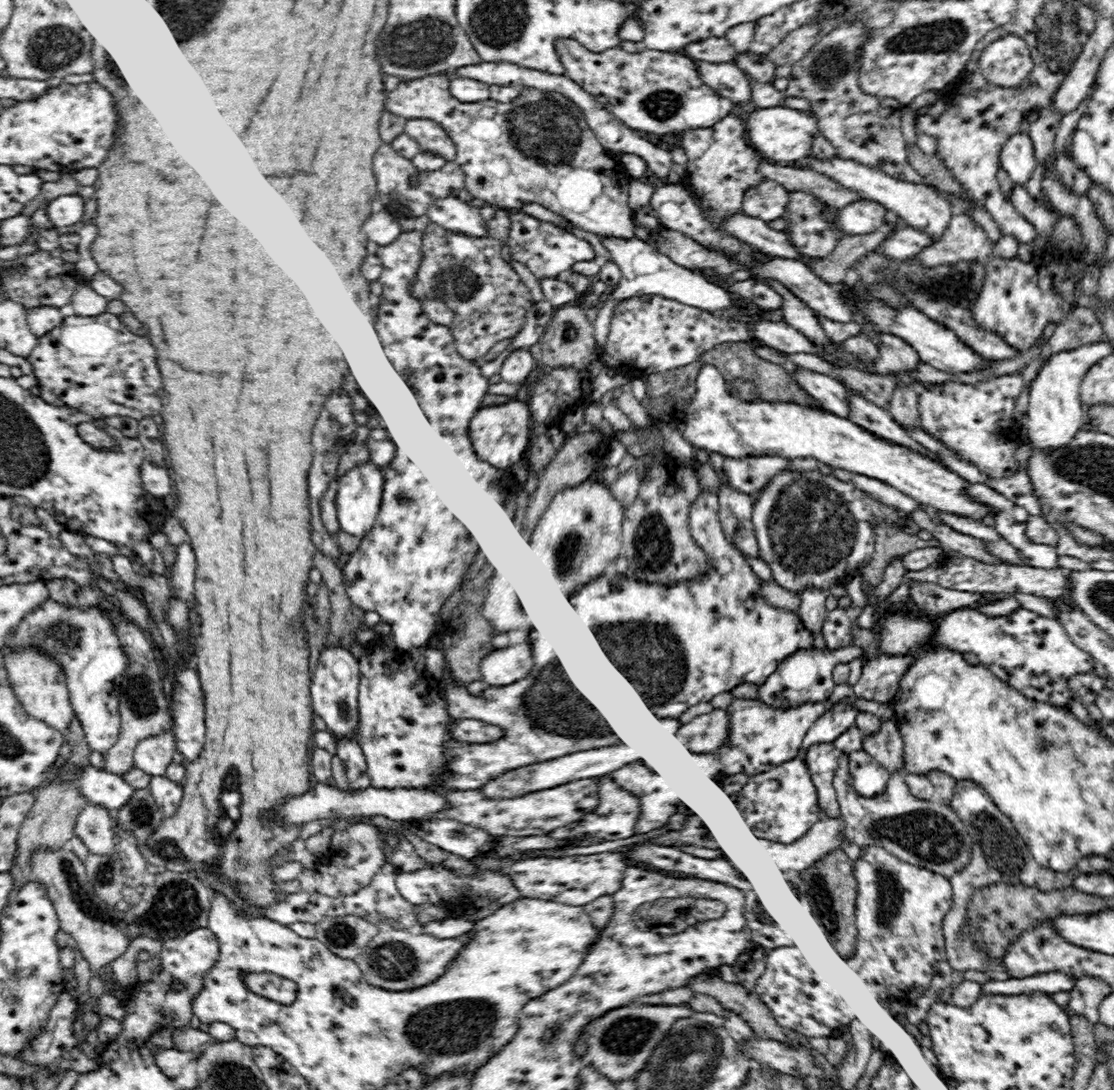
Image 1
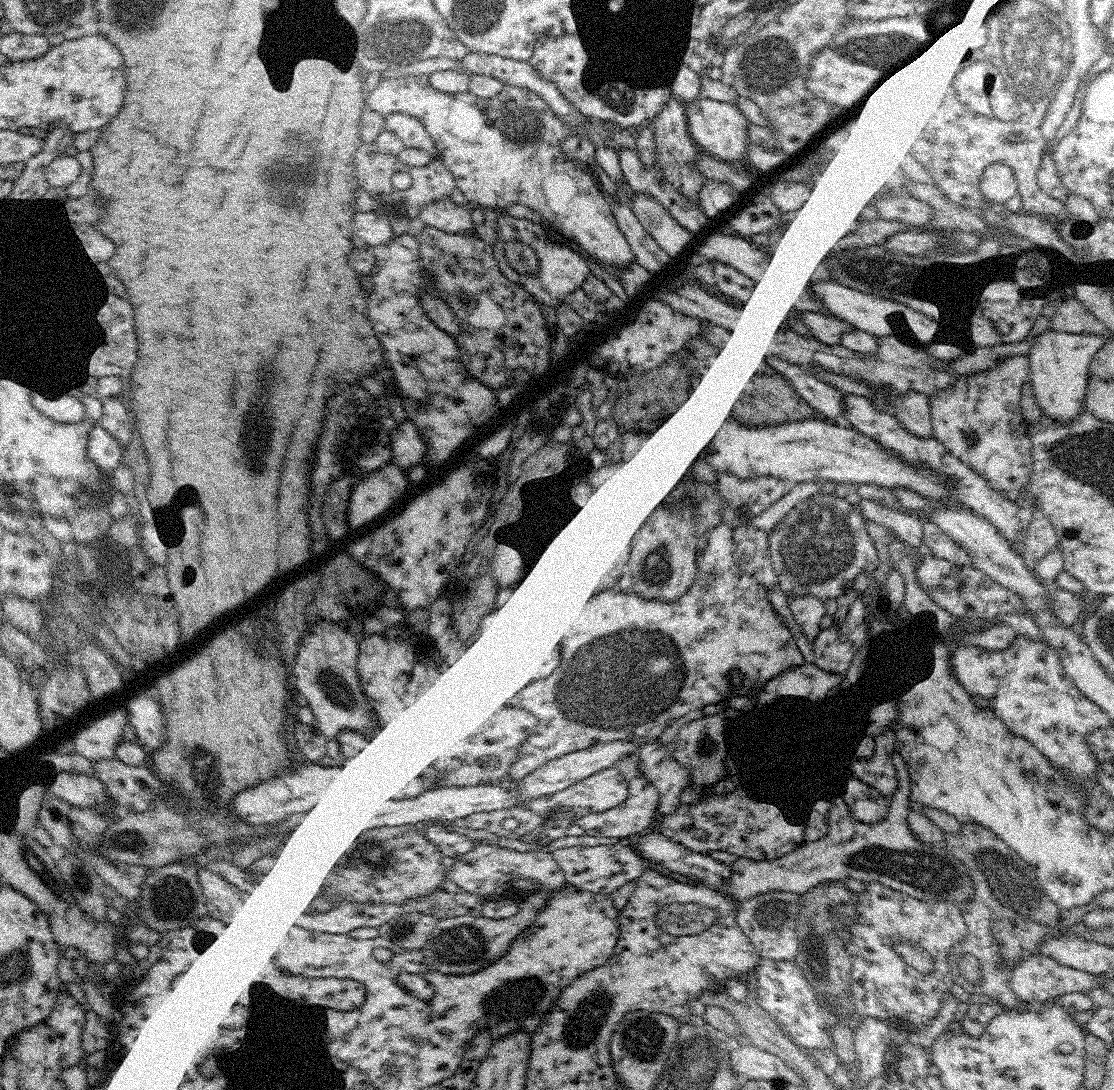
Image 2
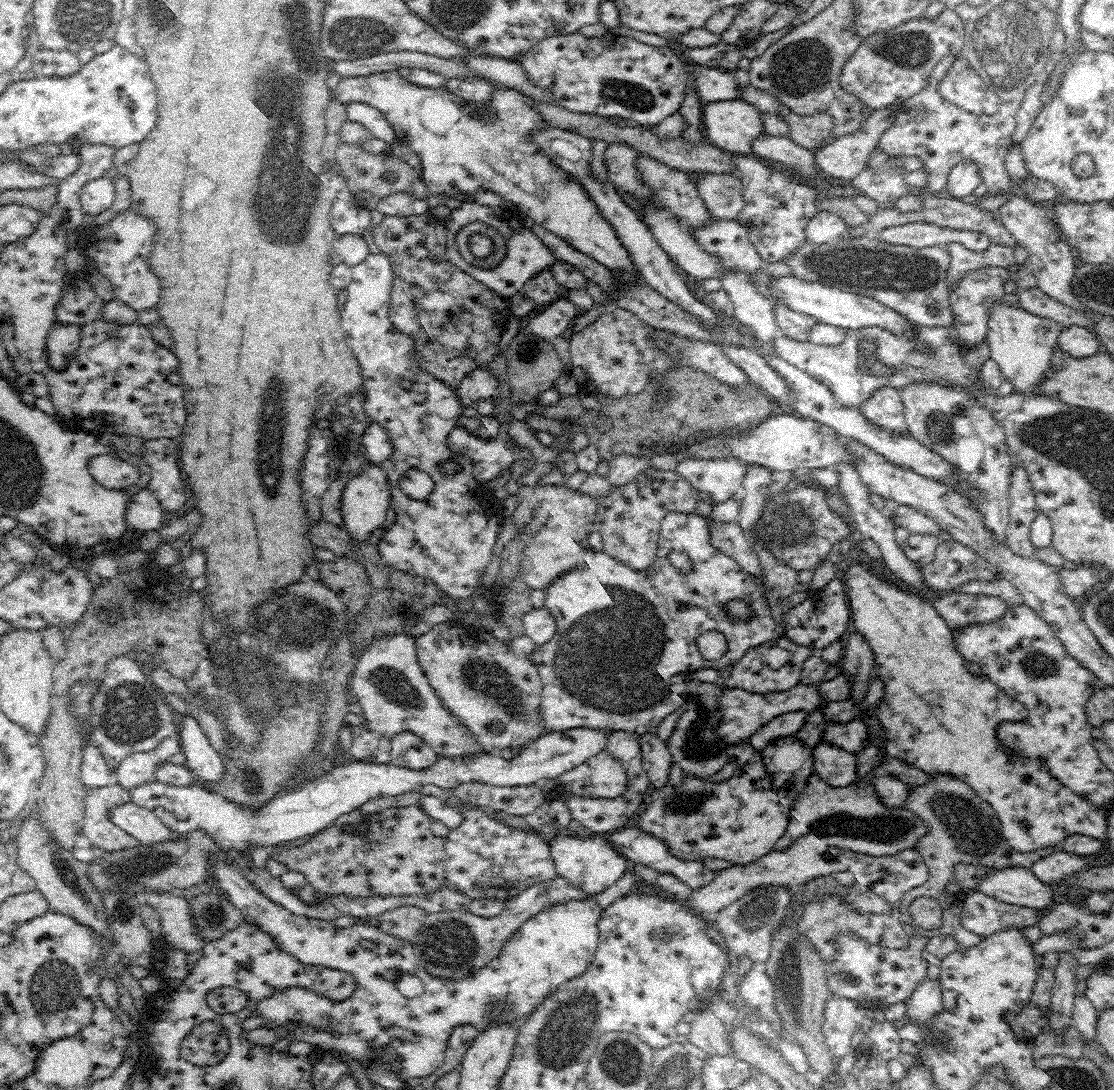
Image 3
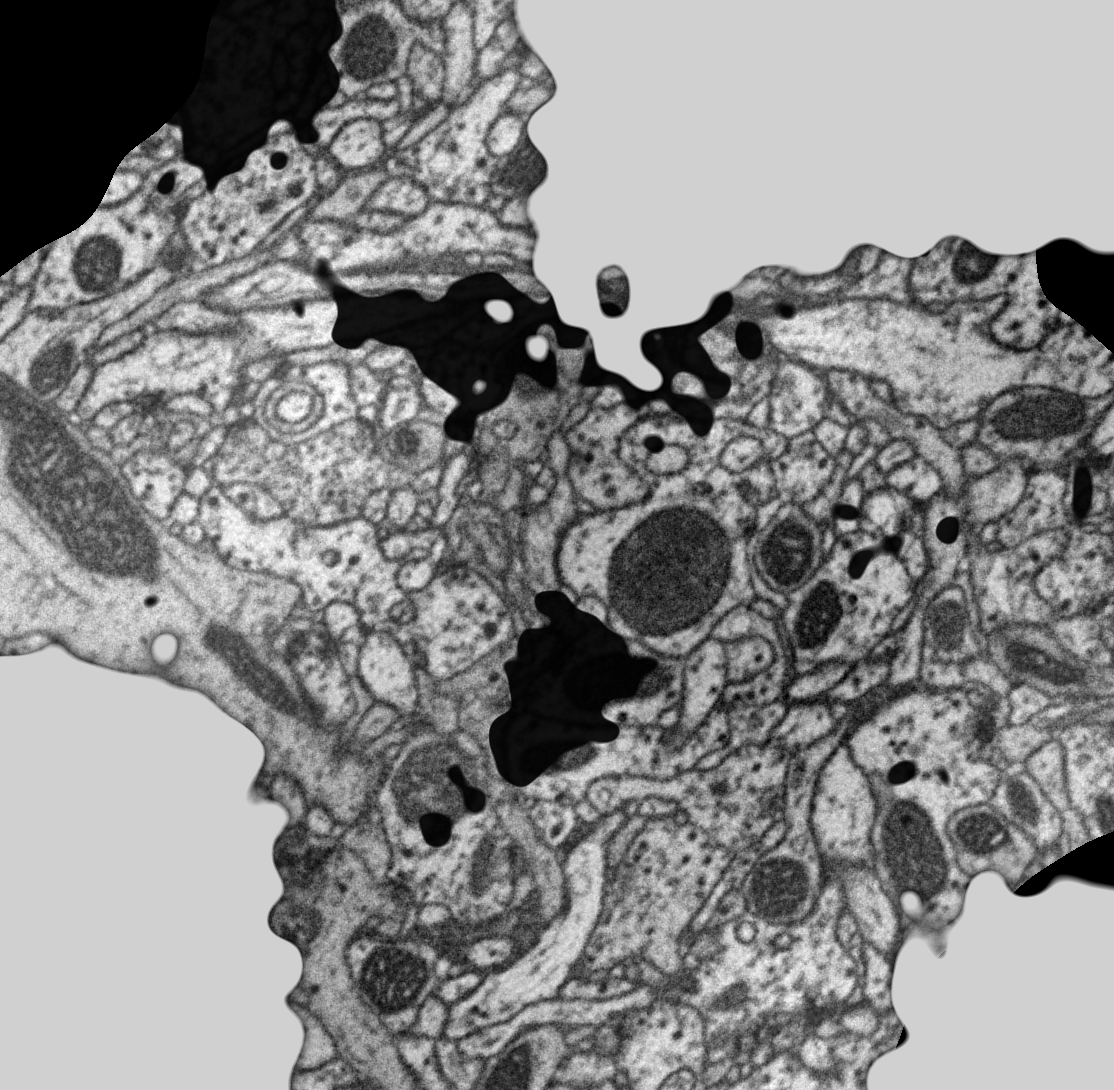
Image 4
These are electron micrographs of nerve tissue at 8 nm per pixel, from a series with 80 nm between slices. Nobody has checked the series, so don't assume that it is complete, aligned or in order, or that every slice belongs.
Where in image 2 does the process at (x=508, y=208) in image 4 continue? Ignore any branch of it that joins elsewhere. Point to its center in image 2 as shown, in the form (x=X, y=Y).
(x=871, y=314)

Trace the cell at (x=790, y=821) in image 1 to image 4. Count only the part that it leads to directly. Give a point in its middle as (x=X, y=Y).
(x=844, y=611)

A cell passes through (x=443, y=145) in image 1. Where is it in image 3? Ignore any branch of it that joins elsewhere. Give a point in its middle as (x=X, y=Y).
(x=374, y=120)

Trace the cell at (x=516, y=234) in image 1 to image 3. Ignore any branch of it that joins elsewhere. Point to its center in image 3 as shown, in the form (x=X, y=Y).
(x=526, y=256)

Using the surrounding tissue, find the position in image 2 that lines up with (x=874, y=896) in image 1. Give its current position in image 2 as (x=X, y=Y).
(x=872, y=925)

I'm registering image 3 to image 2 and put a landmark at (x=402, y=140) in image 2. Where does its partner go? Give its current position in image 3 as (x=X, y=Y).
(x=367, y=132)

